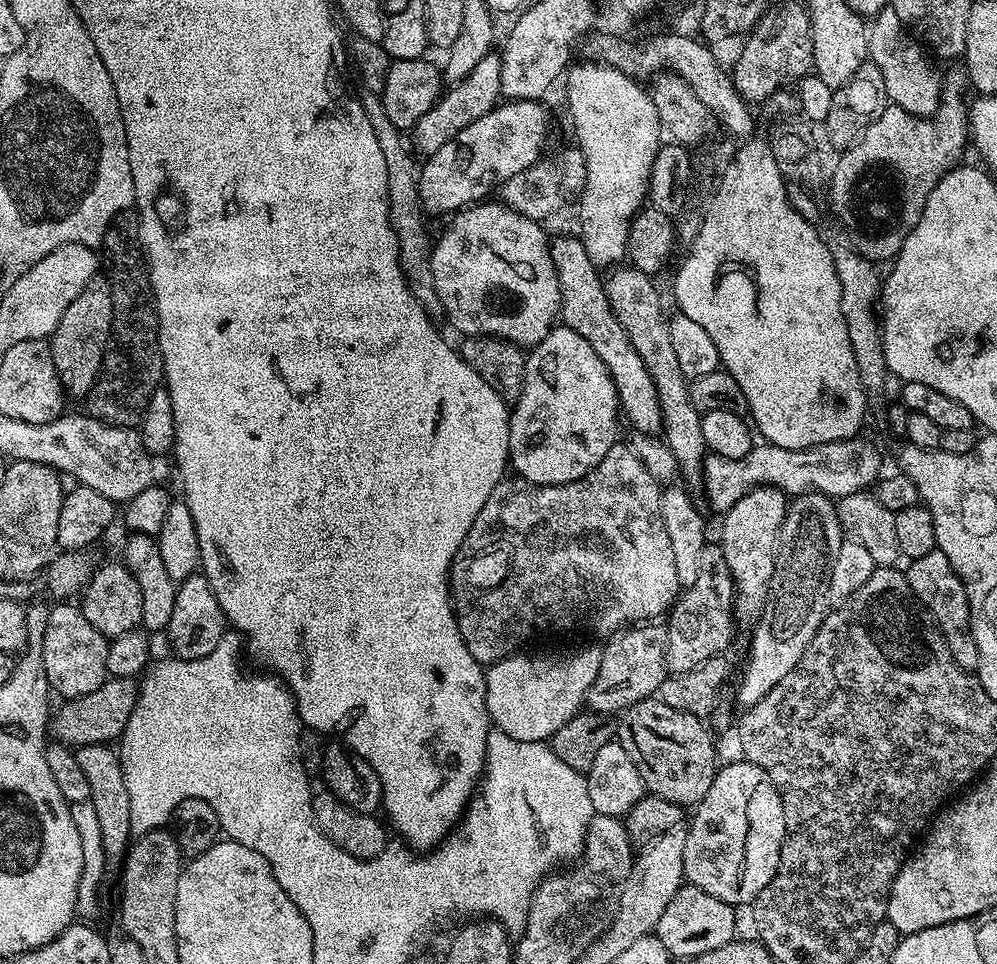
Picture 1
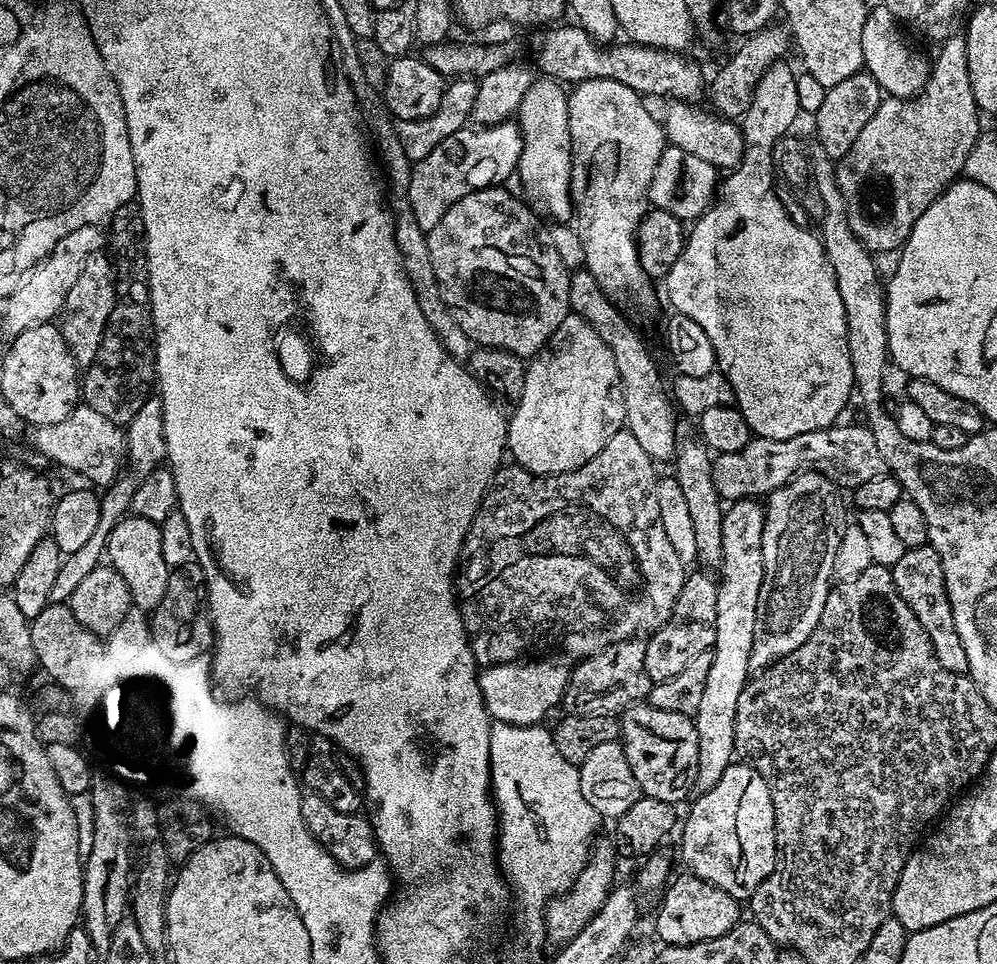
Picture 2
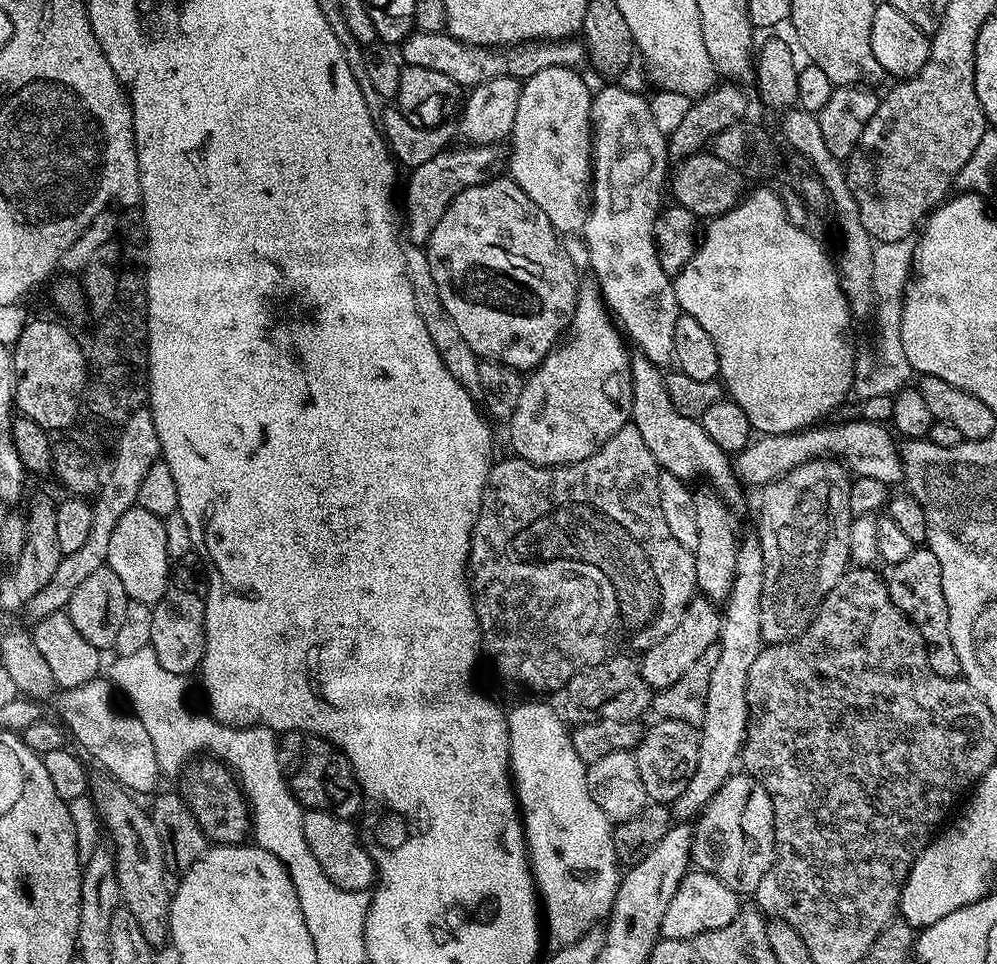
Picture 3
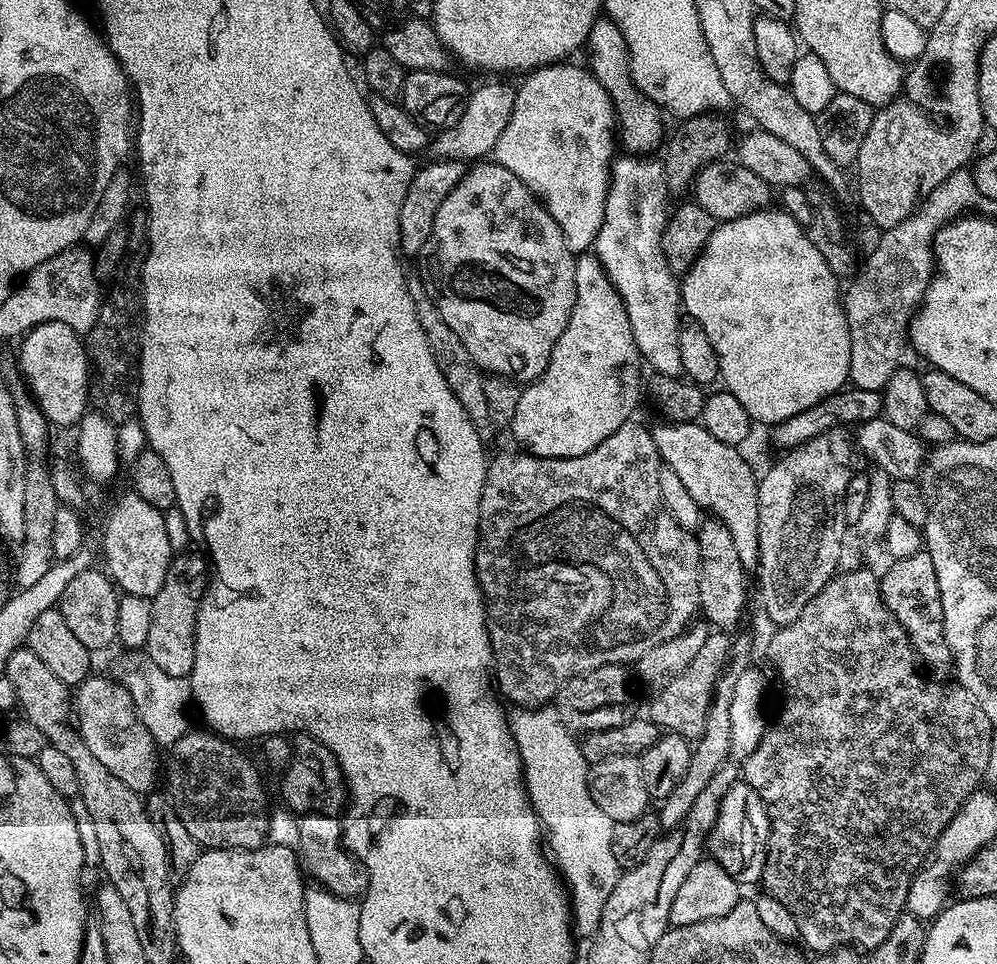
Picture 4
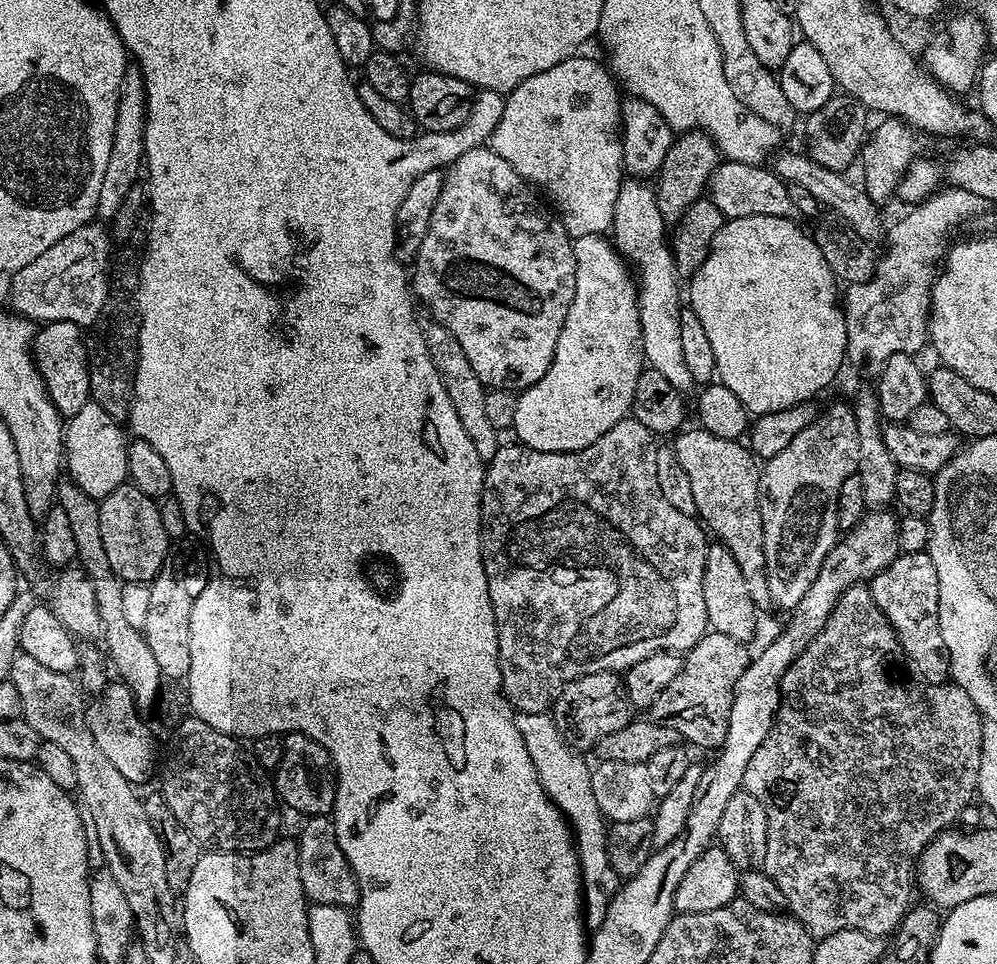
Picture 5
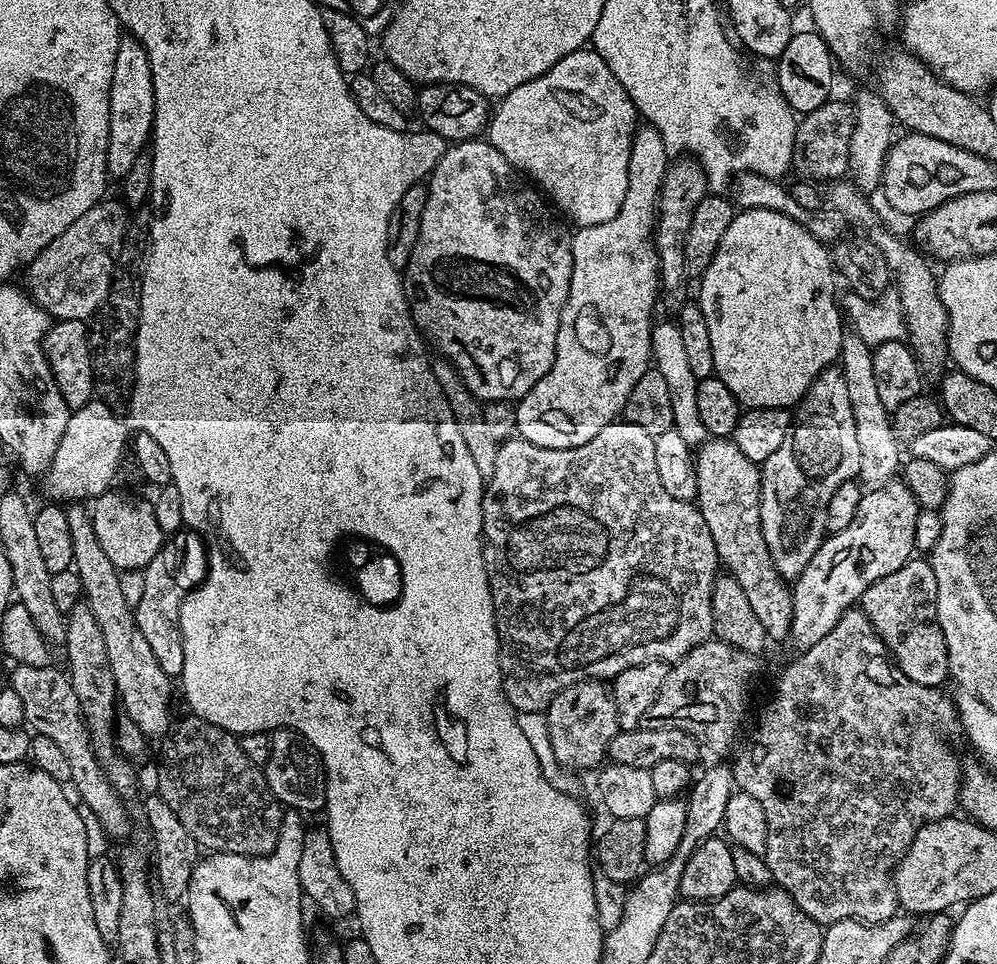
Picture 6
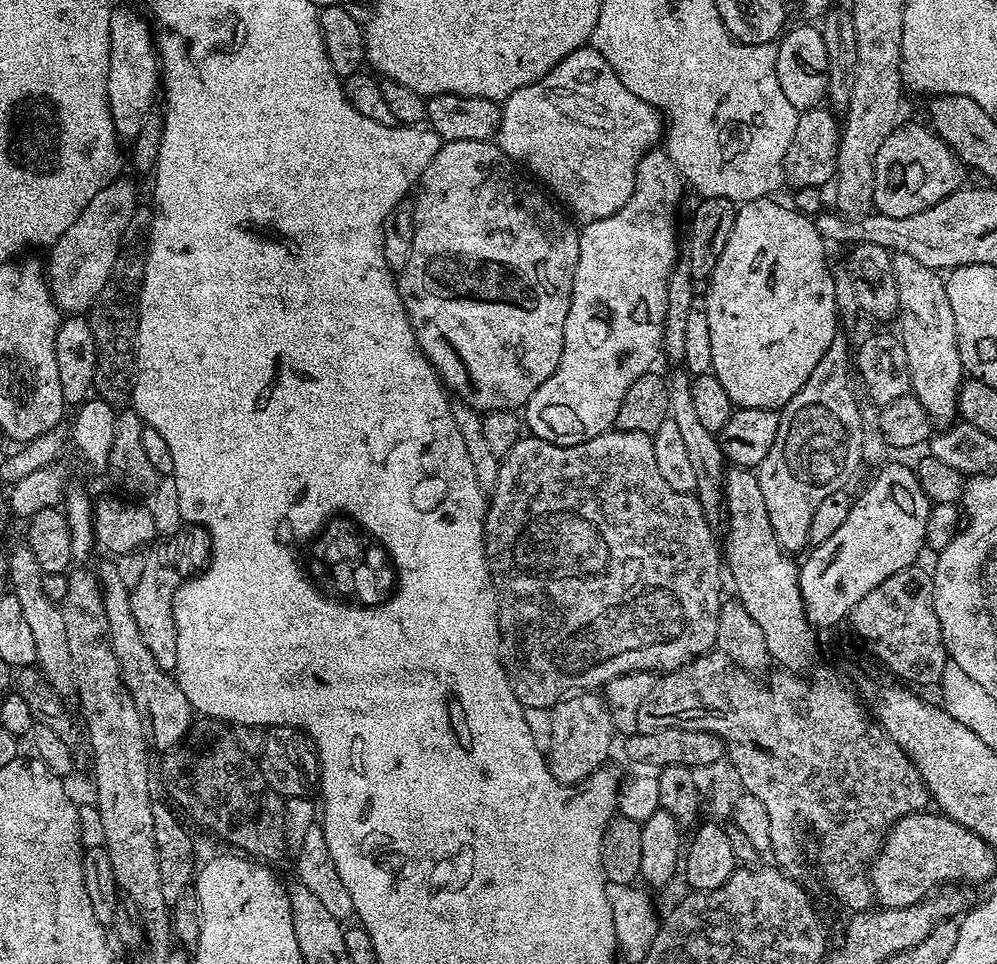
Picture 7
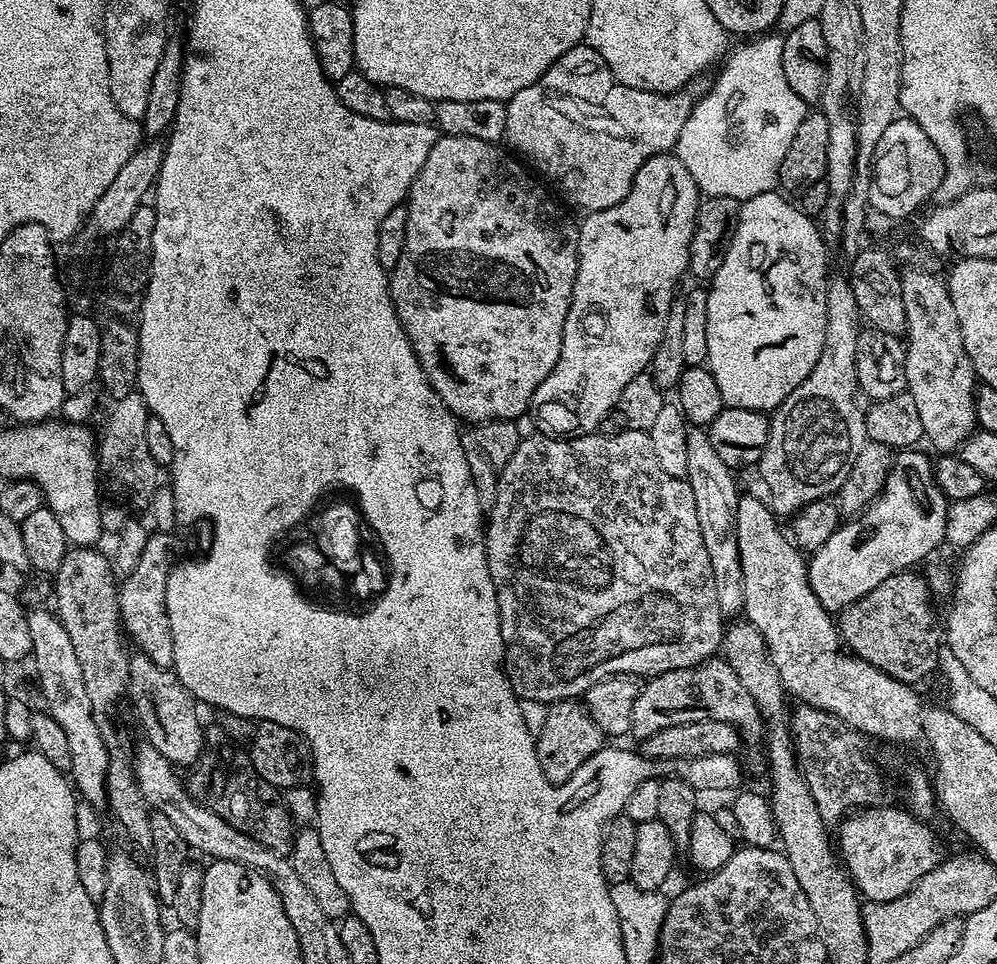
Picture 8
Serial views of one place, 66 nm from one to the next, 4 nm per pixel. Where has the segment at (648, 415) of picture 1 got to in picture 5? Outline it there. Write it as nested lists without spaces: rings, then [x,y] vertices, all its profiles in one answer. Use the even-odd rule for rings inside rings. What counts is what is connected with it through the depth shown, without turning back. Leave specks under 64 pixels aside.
[[[699,426],[683,432],[675,437],[674,451],[678,462],[682,462],[682,470],[686,470],[686,478],[690,478],[696,516],[706,525],[707,531],[719,543],[725,544],[730,554],[734,554],[734,562],[738,562],[746,578],[750,598],[754,598],[758,606],[767,605],[768,583],[764,573],[764,535],[760,513],[761,465],[740,440],[714,438],[714,434]]]

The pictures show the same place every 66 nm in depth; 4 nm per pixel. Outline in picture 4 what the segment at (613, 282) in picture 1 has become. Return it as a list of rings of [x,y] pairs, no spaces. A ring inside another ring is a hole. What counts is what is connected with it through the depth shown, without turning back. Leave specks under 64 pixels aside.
[[[705,519],[695,537],[700,559],[698,598],[703,619],[716,630],[736,628],[744,616],[744,607],[748,604],[748,580],[744,577],[747,575],[746,569],[742,566],[742,558],[738,558],[730,532],[718,519]]]

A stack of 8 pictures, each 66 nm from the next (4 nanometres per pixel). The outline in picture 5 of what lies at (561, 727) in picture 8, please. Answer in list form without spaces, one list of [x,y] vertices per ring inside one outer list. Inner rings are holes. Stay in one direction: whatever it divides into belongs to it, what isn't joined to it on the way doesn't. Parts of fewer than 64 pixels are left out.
[[[595,672],[569,680],[563,685],[556,693],[550,715],[569,744],[595,746],[599,740],[606,738],[606,734],[622,730],[622,726],[633,719],[634,712],[629,705],[621,673]]]

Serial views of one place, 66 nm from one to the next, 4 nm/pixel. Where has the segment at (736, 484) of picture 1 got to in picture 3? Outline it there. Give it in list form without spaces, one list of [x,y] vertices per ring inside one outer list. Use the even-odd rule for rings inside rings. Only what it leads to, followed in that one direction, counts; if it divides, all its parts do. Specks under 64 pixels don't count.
[[[857,418],[839,423],[825,423],[823,426],[813,426],[786,434],[757,435],[742,451],[735,453],[734,467],[737,477],[745,485],[748,483],[763,486],[811,460],[835,458],[843,463],[853,477],[878,478],[878,482],[883,484],[899,485],[902,469],[897,437],[883,423],[875,420]]]

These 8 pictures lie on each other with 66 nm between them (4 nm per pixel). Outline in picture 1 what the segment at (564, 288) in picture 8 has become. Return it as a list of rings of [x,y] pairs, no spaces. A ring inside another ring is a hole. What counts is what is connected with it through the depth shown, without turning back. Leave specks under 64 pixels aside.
[[[477,202],[467,208],[461,208],[459,212],[455,213],[447,221],[448,229],[445,230],[444,233],[441,234],[440,237],[435,237],[434,243],[431,245],[430,248],[430,259],[432,262],[432,277],[434,278],[434,290],[438,294],[438,298],[440,299],[440,306],[443,312],[443,315],[446,317],[448,315],[448,320],[450,323],[453,324],[454,327],[457,328],[458,331],[464,332],[460,333],[463,334],[465,337],[470,336],[496,336],[500,340],[509,340],[512,344],[519,344],[521,348],[528,350],[535,346],[538,342],[542,342],[542,338],[546,338],[546,334],[551,332],[554,325],[557,323],[558,317],[560,316],[560,287],[558,286],[558,274],[554,270],[554,262],[552,261],[552,250],[550,247],[550,236],[547,236],[546,233],[543,232],[541,225],[537,223],[537,221],[531,220],[530,218],[526,218],[522,214],[518,214],[513,210],[513,208],[505,208],[503,206],[497,206],[497,208],[487,208],[487,203],[484,202]]]

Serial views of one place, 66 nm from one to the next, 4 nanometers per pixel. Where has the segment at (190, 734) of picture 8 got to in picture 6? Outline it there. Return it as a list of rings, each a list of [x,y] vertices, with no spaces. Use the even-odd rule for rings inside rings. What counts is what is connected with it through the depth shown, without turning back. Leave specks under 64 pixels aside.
[[[69,503],[66,508],[66,522],[70,522],[70,539],[74,542],[74,571],[80,575],[83,599],[90,606],[94,618],[98,618],[98,626],[102,629],[102,638],[106,642],[106,658],[110,658],[110,670],[114,674],[116,694],[122,705],[123,715],[146,738],[160,735],[163,737],[174,724],[173,677],[168,676],[162,666],[158,666],[158,658],[154,658],[142,630],[138,630],[136,613],[122,594],[120,572],[110,562],[109,555],[102,550],[94,532],[91,511],[83,503]]]

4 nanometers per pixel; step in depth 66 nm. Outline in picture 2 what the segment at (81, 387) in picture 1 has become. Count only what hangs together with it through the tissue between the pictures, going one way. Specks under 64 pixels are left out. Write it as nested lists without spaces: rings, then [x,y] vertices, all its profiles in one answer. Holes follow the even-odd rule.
[[[99,252],[94,254],[94,258],[90,258],[90,262],[84,264],[82,274],[78,274],[68,300],[64,303],[62,319],[58,324],[62,338],[77,365],[87,366],[96,361],[115,300],[116,274],[113,272],[113,265]]]

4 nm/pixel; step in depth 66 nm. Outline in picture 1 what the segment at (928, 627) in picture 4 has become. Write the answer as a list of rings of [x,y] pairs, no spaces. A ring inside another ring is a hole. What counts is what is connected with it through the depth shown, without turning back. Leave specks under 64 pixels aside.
[[[937,550],[922,554],[922,558],[911,561],[907,566],[909,568],[906,568],[906,575],[912,595],[927,609],[930,616],[932,611],[931,619],[944,636],[954,662],[958,662],[958,666],[962,666],[967,672],[975,673],[980,659],[978,646],[972,637],[972,628],[968,625],[968,599],[963,582],[950,566],[950,558]]]

